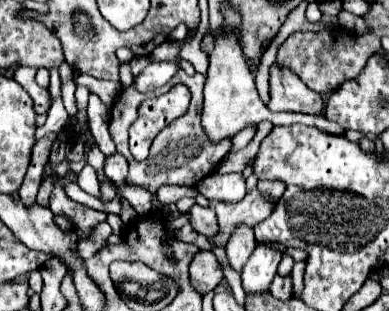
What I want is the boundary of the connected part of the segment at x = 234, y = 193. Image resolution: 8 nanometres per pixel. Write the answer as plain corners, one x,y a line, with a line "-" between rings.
212,174
200,180
198,192
204,194
210,202
240,202
246,196
246,186
242,174

